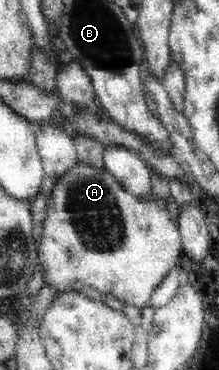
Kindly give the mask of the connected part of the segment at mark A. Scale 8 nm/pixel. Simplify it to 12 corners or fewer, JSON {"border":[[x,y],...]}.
{"border":[[85,164],[54,182],[45,284],[146,307],[184,255],[154,194]]}

